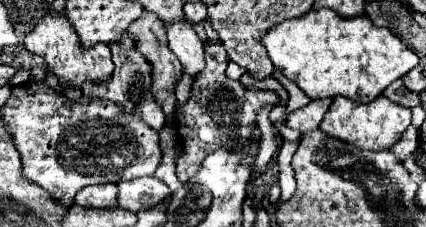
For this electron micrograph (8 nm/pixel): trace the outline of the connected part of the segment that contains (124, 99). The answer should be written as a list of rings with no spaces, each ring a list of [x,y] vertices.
[[[118,41],[110,43],[112,47],[112,61],[114,61],[114,71],[110,75],[108,81],[102,83],[86,83],[82,85],[82,93],[88,97],[100,97],[100,99],[108,99],[108,101],[116,101],[118,105],[122,105],[124,113],[140,113],[140,117],[156,131],[162,129],[166,117],[162,113],[162,107],[154,101],[152,95],[152,79],[150,79],[150,63],[146,61],[146,57],[142,57],[142,53],[138,53],[138,49],[122,49],[122,45],[118,45]]]

